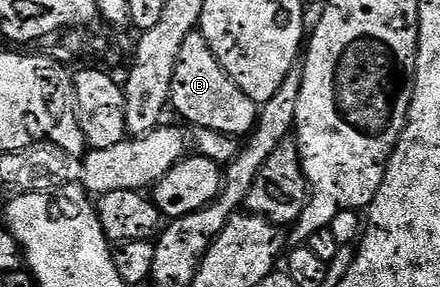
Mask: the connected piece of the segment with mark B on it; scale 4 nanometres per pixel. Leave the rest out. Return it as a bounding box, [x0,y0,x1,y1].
[171,30,259,138]

